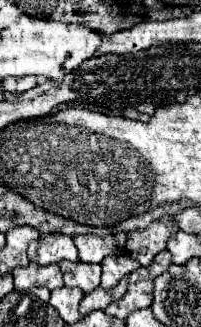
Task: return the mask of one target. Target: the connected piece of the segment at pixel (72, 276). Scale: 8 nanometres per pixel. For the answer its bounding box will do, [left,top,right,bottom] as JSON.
[60,261,100,293]

